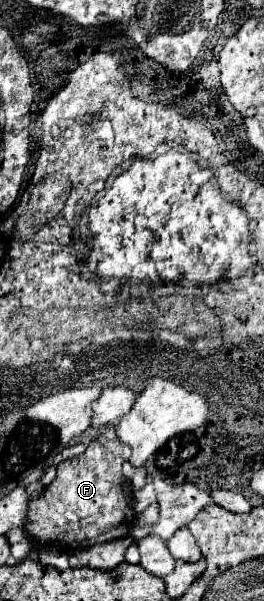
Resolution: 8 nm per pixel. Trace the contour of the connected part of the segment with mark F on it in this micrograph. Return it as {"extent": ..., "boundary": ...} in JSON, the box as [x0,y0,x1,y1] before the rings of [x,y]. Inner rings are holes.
{"extent":[26,439,134,549],"boundary":[[[96,439],[82,455],[62,461],[58,465],[56,479],[28,505],[26,533],[38,543],[70,543],[72,549],[86,549],[94,543],[128,535],[130,521],[134,521],[132,491],[130,485],[126,487],[126,477],[122,473],[122,465],[128,461],[128,457],[130,447],[118,439]],[[68,527],[80,529],[72,533],[66,531]]]}

